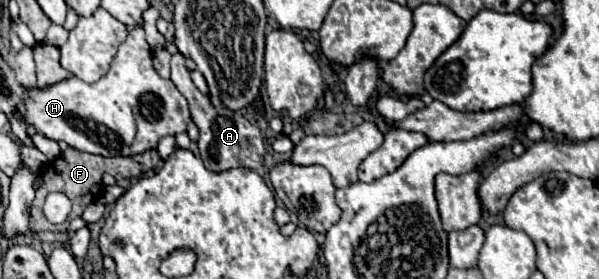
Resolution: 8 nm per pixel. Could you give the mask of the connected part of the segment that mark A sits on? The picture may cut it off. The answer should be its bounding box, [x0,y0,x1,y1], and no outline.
[171,52,265,172]

